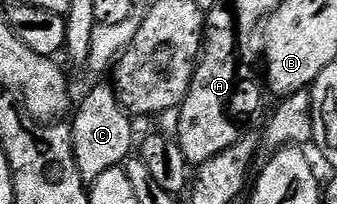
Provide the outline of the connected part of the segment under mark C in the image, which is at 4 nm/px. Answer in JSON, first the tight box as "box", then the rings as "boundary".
{"box":[72,83,136,182],"boundary":[[[109,83],[98,84],[86,97],[82,100],[82,105],[73,113],[72,119],[72,135],[74,138],[74,157],[76,158],[76,166],[80,170],[82,179],[92,182],[96,178],[100,178],[100,174],[104,174],[104,170],[112,170],[113,168],[125,165],[126,161],[131,159],[133,150],[136,148],[136,140],[134,144],[134,124],[129,112],[122,107],[122,103],[118,100],[118,93],[114,91]]]}

